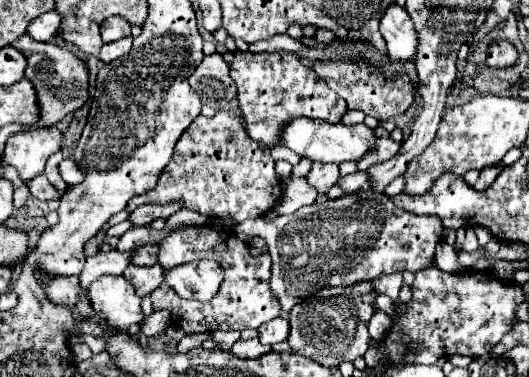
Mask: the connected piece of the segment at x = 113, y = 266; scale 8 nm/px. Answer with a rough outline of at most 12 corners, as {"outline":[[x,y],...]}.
{"outline":[[113,250],[87,258],[81,288],[101,276],[121,276],[131,252]]}

